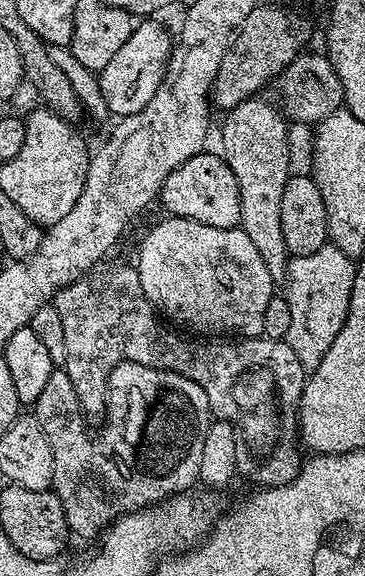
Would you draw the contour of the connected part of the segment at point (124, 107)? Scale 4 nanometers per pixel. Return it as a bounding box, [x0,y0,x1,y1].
[98,17,174,117]

